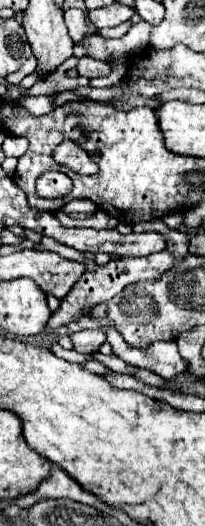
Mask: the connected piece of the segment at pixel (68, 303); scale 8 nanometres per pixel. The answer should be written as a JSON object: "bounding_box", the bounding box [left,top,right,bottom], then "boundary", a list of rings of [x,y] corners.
{"bounding_box":[47,251,175,331],"boundary":[[[159,251],[159,253],[147,255],[147,257],[135,257],[135,259],[123,257],[119,261],[111,259],[107,265],[101,265],[101,267],[97,265],[93,271],[85,271],[81,275],[81,279],[71,287],[71,293],[67,293],[67,297],[63,297],[59,309],[51,315],[51,319],[47,323],[47,331],[57,331],[59,327],[69,325],[73,319],[85,315],[95,305],[99,305],[103,301],[109,301],[111,297],[121,293],[131,283],[137,283],[137,281],[143,281],[143,279],[157,279],[157,277],[161,277],[167,269],[171,269],[173,263],[175,263],[175,259],[173,259],[173,255],[169,251]]]}

